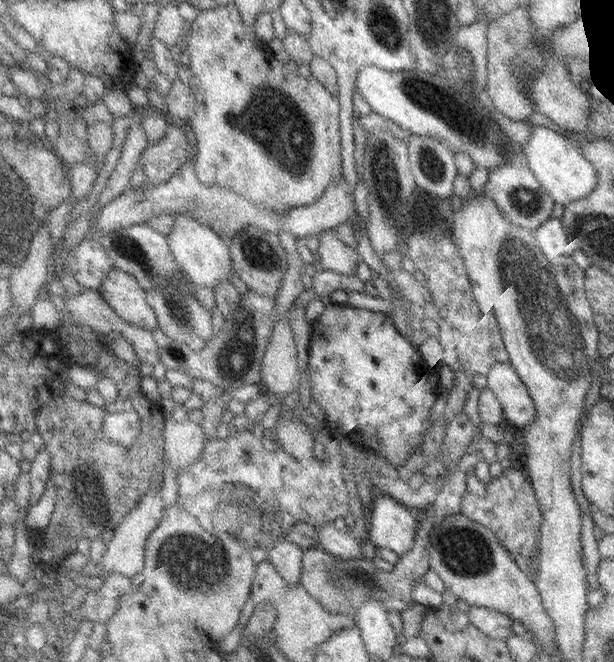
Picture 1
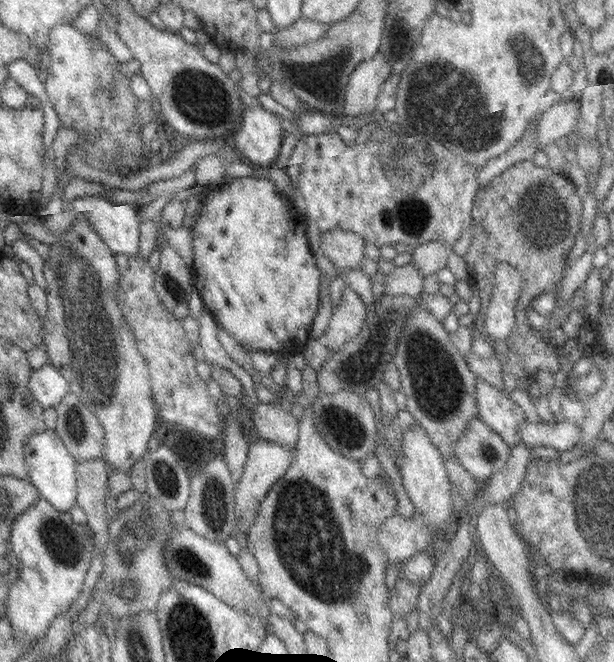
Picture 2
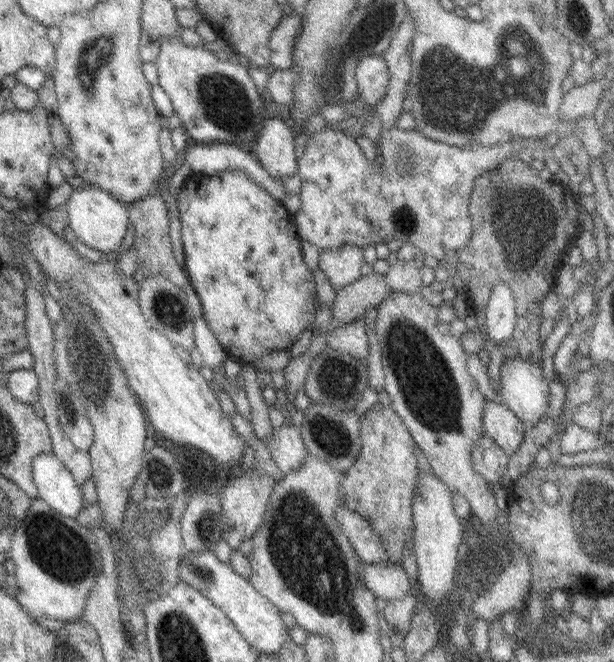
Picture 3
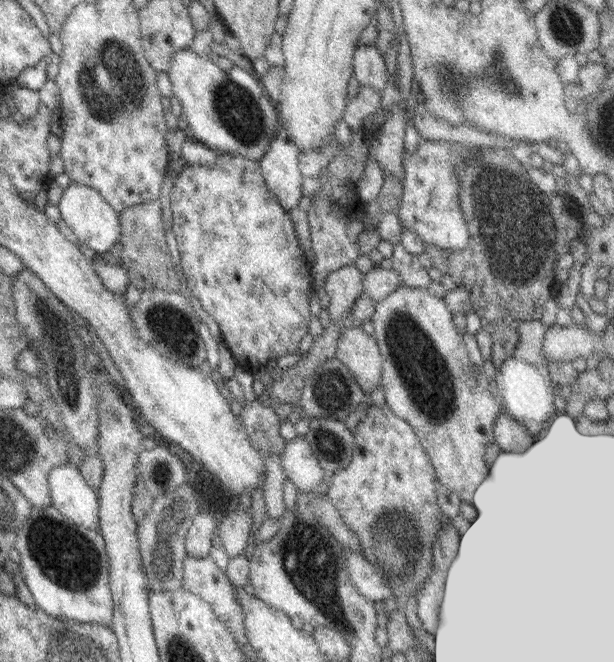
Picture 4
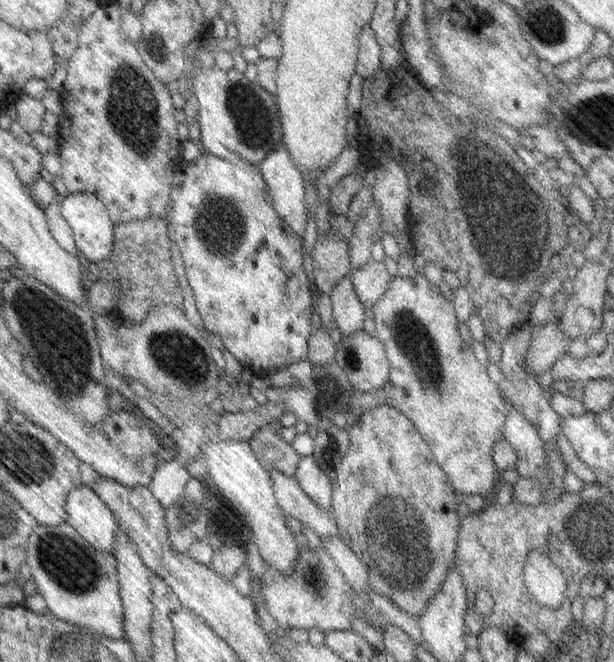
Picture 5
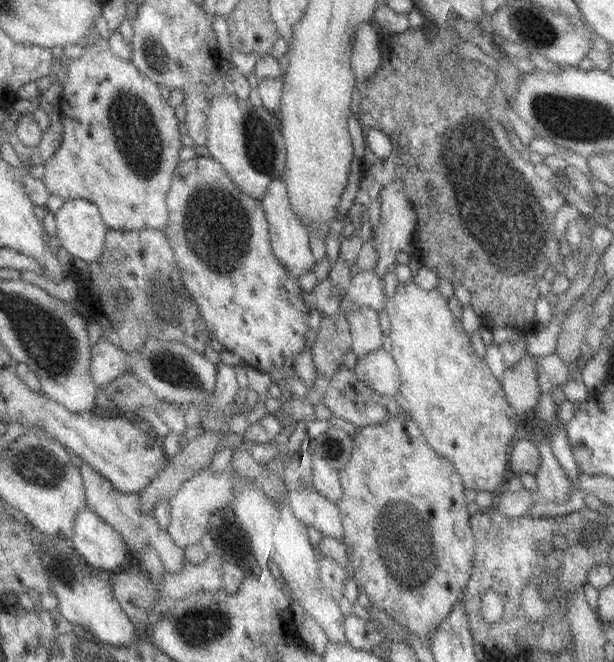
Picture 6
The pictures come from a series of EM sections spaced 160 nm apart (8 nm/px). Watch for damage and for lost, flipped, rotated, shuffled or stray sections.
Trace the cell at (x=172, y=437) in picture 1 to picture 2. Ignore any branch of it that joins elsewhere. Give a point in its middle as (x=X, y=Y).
(x=429, y=259)

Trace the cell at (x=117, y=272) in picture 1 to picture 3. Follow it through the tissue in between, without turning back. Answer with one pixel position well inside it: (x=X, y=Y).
(x=500, y=424)

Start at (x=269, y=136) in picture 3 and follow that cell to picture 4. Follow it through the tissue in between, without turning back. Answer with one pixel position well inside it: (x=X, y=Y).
(x=280, y=167)

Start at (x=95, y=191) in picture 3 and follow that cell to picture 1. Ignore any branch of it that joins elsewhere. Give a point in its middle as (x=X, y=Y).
(x=517, y=405)

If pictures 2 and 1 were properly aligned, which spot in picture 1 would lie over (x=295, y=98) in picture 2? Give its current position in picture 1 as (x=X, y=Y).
(x=350, y=558)

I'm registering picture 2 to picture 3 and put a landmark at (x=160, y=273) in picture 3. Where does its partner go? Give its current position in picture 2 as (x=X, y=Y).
(x=168, y=272)

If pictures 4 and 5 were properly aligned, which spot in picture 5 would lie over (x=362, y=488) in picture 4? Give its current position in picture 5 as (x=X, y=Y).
(x=360, y=481)

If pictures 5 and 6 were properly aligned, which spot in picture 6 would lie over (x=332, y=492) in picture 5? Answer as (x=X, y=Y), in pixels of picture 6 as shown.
(x=333, y=476)

